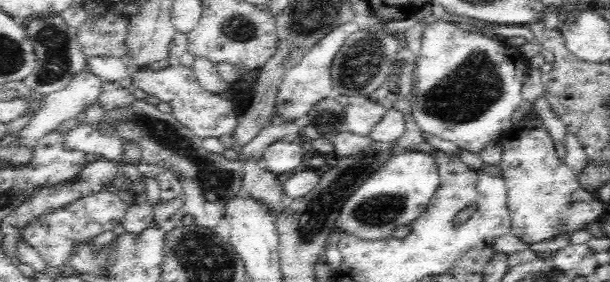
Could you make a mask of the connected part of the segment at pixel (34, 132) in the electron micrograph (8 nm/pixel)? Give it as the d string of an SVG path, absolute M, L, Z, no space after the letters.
M80 72L68 88L45 97L44 103L32 121L19 133L23 145L35 146L37 141L52 132L66 119L78 115L84 107L94 103L100 93L101 80L92 72Z

